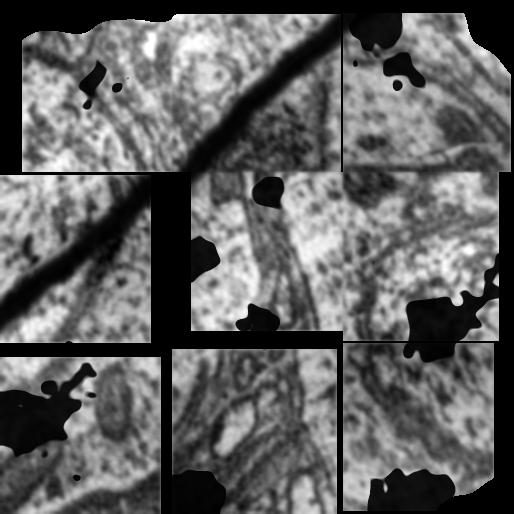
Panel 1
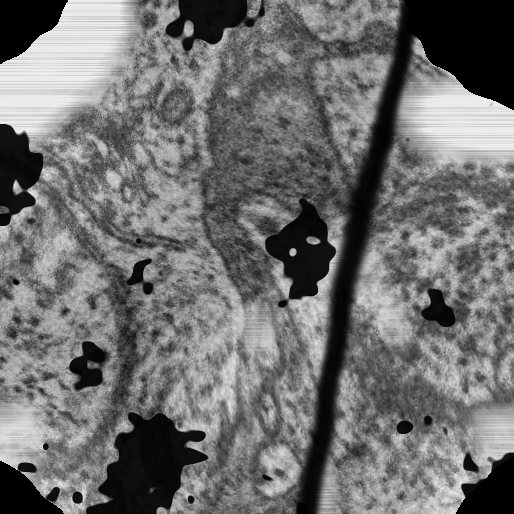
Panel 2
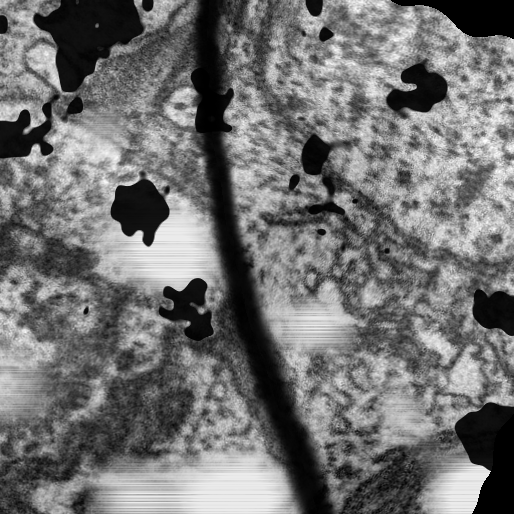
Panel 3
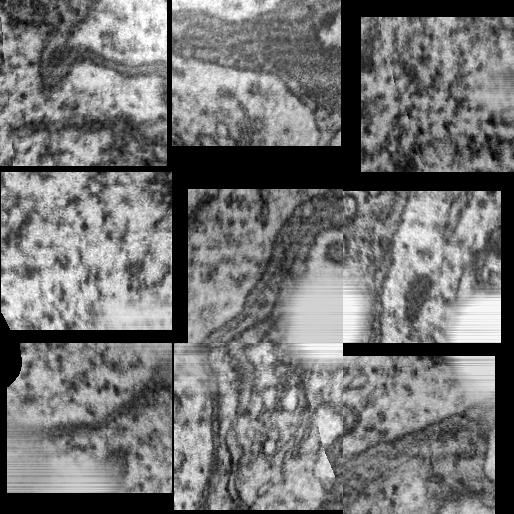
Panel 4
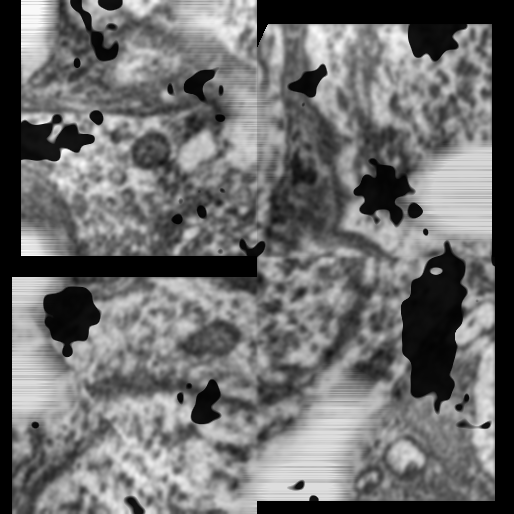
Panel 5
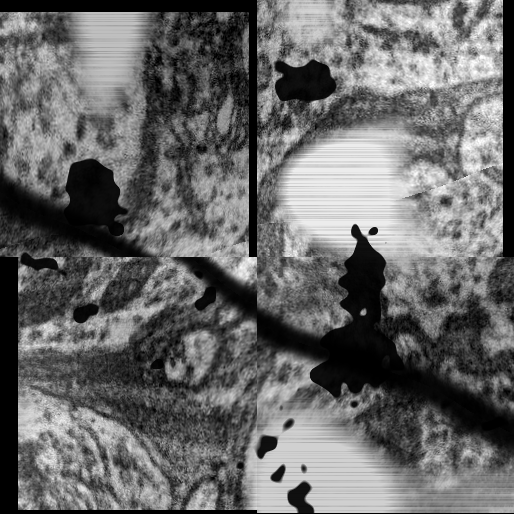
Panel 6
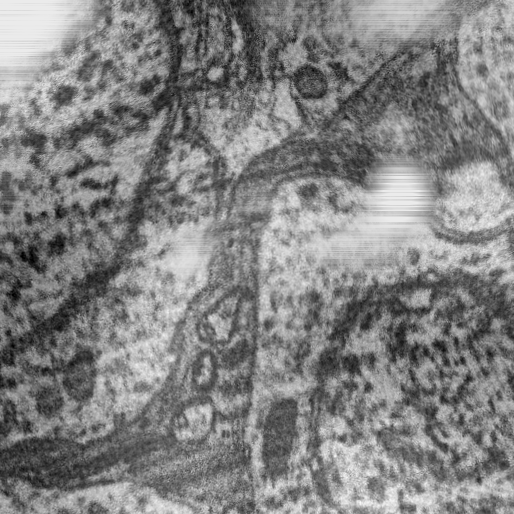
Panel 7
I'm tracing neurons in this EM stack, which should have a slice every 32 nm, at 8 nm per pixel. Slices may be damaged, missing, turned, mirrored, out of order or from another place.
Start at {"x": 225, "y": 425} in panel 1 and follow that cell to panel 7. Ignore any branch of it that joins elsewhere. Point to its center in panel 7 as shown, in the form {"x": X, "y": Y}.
{"x": 197, "y": 420}

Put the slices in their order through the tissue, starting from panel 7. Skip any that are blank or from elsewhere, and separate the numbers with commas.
7, 5, 4, 1, 2, 3, 6

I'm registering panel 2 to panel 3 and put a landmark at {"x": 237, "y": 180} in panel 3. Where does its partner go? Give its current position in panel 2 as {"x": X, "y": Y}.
{"x": 198, "y": 279}

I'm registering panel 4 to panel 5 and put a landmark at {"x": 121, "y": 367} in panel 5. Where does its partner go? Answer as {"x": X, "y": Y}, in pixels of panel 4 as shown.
{"x": 165, "y": 413}

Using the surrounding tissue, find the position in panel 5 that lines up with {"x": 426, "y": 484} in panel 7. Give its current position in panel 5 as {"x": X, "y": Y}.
{"x": 271, "y": 258}

